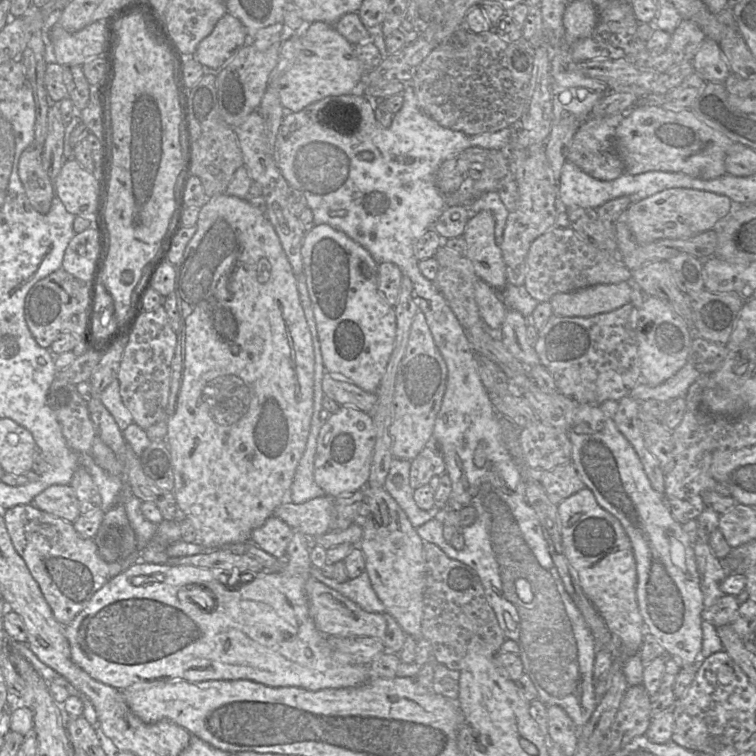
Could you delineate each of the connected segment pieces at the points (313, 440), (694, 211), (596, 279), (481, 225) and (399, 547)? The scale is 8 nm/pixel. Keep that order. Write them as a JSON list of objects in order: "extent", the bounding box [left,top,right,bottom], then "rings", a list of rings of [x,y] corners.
[{"extent":[290,409,327,504],"rings":[[[322,409],[321,415],[312,414],[311,428],[305,451],[297,466],[290,488],[290,500],[293,504],[302,504],[308,500],[327,495],[314,479],[314,461],[317,448],[317,438],[323,425],[326,412]]]},{"extent":[626,188,735,243],"rings":[[[670,188],[631,203],[626,211],[627,224],[633,237],[642,243],[659,239],[687,239],[714,227],[735,207],[727,196],[713,192]]]},{"extent":[524,226,632,302],"rings":[[[555,226],[536,238],[526,258],[524,288],[535,300],[549,302],[559,293],[573,292],[597,284],[631,281],[632,272],[619,260],[619,253],[599,249],[582,240],[570,227]]]},{"extent":[462,211,508,294],"rings":[[[480,211],[468,219],[462,238],[466,242],[464,256],[472,263],[478,279],[500,294],[508,282],[502,251],[495,237],[495,225],[491,211]]]},{"extent":[359,486,427,639],"rings":[[[365,486],[362,491],[363,502],[369,508],[359,544],[365,556],[365,572],[369,575],[378,598],[385,606],[385,612],[395,618],[407,635],[419,639],[427,576],[424,541],[412,526],[406,513],[384,487]]]}]

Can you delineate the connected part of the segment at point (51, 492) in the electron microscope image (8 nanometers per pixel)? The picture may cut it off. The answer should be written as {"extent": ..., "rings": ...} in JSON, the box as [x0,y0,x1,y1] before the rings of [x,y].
{"extent":[31,485,81,523],"rings":[[[51,485],[38,494],[31,504],[71,523],[81,515],[75,491],[70,485]]]}

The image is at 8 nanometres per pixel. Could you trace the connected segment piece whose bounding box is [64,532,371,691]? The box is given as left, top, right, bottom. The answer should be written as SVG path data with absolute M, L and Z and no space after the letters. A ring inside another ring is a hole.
M293 532L284 568L260 571L245 582L241 582L239 574L228 574L220 569L138 561L105 583L85 608L65 625L71 658L94 679L121 690L134 683L170 680L247 679L271 687L294 686L312 691L364 684L371 678L368 667L354 664L349 656L334 651L311 618L305 592L312 567L310 540ZM198 587L210 592L211 603L207 602L207 594L196 591Z

